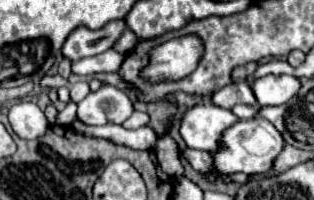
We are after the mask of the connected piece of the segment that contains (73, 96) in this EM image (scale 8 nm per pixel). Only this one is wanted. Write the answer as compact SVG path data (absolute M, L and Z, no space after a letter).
M86 81L70 85L70 101L74 101L74 103L80 103L88 93L90 93L90 89L88 89Z

